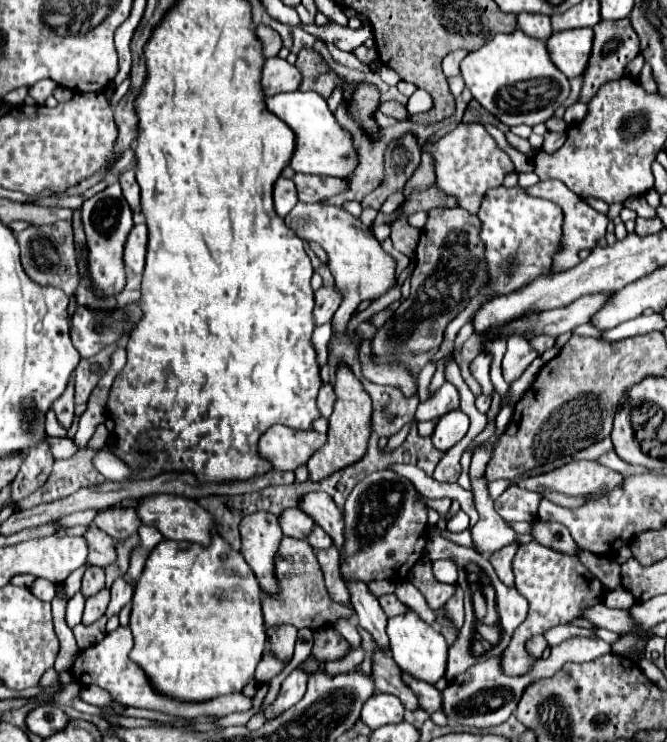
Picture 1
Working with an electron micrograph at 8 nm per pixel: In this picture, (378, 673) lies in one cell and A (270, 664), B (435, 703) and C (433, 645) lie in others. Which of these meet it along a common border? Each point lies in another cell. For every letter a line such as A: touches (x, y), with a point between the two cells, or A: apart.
A: apart
B: touches (410, 689)
C: touches (395, 663)

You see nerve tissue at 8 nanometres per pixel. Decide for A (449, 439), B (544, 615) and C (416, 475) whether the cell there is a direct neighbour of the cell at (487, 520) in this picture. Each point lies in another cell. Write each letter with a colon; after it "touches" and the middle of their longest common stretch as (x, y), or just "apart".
A: apart
B: touches (526, 542)
C: touches (475, 508)

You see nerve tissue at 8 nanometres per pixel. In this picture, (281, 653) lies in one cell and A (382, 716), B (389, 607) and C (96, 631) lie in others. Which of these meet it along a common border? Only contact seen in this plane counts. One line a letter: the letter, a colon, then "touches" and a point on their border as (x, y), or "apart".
A: apart
B: apart
C: apart

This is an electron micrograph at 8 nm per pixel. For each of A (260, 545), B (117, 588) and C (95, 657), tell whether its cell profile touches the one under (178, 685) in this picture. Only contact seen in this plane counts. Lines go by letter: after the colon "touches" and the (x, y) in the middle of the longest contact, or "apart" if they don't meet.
A: touches (253, 571)
B: touches (132, 594)
C: touches (162, 692)

